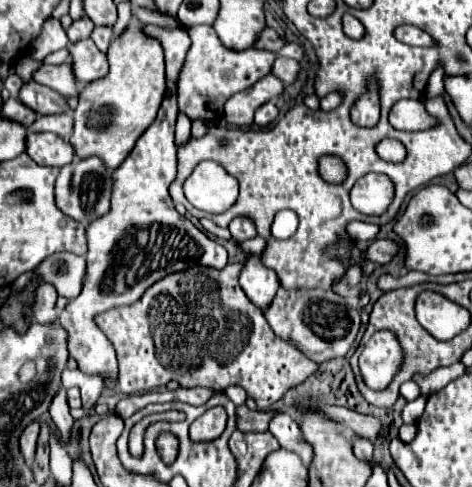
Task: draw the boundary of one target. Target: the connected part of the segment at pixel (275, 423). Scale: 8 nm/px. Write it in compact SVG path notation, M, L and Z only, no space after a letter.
M278 411L270 421L269 431L277 438L282 448L297 452L303 464L309 466L313 450L303 442L299 425L289 413Z

